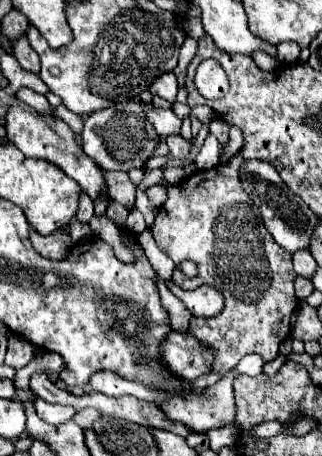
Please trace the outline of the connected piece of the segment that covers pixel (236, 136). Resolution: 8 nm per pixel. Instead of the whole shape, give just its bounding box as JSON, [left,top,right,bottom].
[229,126,243,152]

